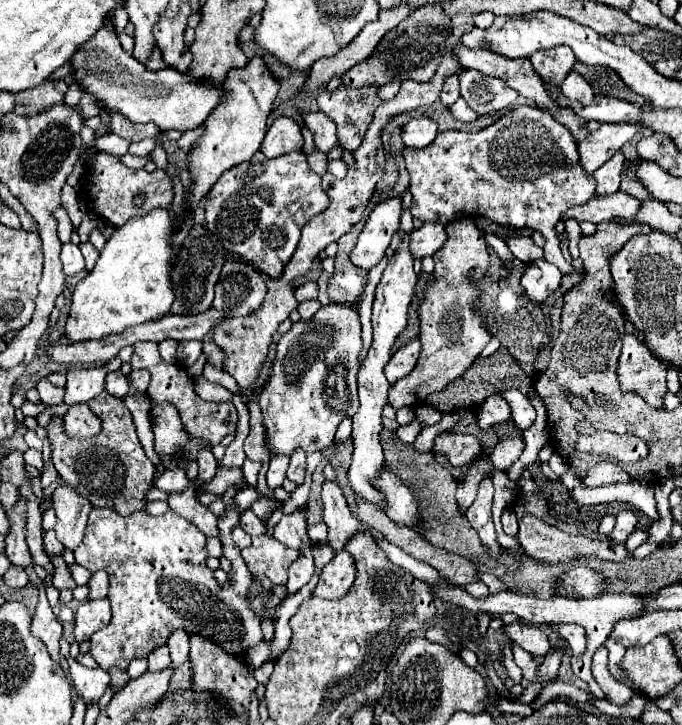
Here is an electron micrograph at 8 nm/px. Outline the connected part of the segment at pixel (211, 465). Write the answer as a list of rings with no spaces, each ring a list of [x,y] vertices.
[[[202,448],[198,452],[198,458],[196,458],[198,466],[200,466],[200,472],[198,472],[198,478],[202,478],[204,482],[210,482],[216,474],[216,458],[212,456],[212,452],[208,448]]]

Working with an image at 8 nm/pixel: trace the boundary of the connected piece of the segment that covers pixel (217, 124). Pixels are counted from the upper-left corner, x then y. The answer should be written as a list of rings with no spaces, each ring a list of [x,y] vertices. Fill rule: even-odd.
[[[256,54],[244,68],[232,68],[224,80],[224,86],[230,90],[230,94],[208,116],[204,122],[206,132],[188,152],[188,168],[192,172],[192,202],[198,202],[222,172],[256,154],[266,134],[266,118],[272,112],[272,104],[280,92],[282,82],[272,76],[270,68],[264,64],[264,58]]]

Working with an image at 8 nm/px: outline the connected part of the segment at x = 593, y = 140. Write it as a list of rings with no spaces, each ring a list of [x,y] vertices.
[[[602,124],[598,130],[592,132],[592,136],[578,144],[580,162],[588,174],[594,174],[628,140],[648,134],[648,128],[636,128],[636,124]]]

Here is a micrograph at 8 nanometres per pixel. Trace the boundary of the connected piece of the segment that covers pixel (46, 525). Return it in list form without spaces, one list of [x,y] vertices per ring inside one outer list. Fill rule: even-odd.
[[[51,499],[51,505],[47,509],[47,511],[44,513],[42,518],[42,530],[43,530],[43,536],[48,530],[52,530],[56,524],[57,517],[55,514],[55,510],[53,507],[53,500]]]

